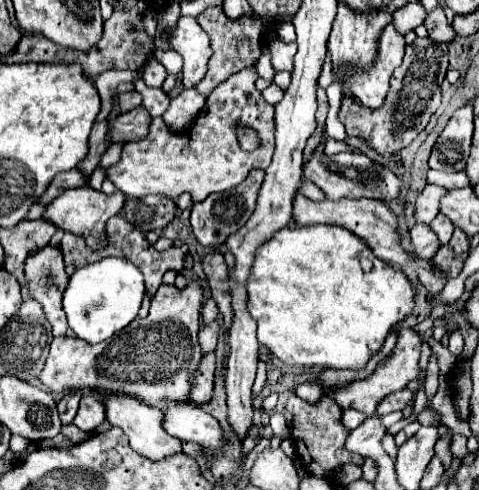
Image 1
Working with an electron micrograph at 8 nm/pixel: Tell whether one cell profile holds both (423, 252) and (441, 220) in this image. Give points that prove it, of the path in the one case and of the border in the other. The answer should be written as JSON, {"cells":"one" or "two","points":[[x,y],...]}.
{"cells":"two","points":[[430,225],[430,228],[438,235],[441,245]]}

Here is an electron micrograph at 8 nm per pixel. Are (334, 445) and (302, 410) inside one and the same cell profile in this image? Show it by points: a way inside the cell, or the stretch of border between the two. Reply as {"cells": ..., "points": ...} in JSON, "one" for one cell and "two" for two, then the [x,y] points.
{"cells":"one","points":[[315,430]]}

